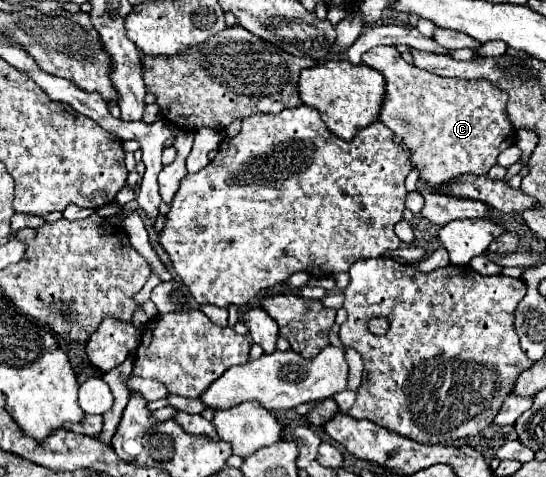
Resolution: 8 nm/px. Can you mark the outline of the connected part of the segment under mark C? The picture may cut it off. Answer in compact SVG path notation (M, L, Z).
M372 47L368 53L362 55L362 63L380 71L386 81L386 93L384 103L380 107L380 121L394 133L394 139L400 147L406 147L410 151L412 169L420 173L420 181L440 189L448 181L464 175L486 175L490 167L496 165L498 155L512 147L516 143L516 131L506 115L508 95L502 93L502 89L496 89L492 83L484 79L466 81L466 79L444 79L438 75L432 75L424 69L418 69L416 65L406 63L396 47Z

